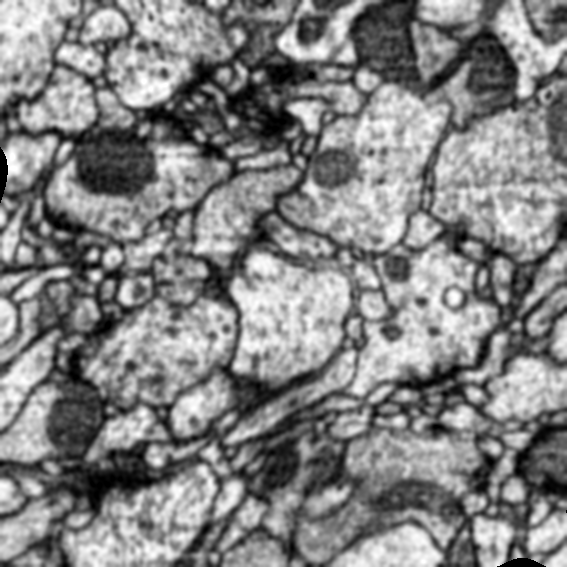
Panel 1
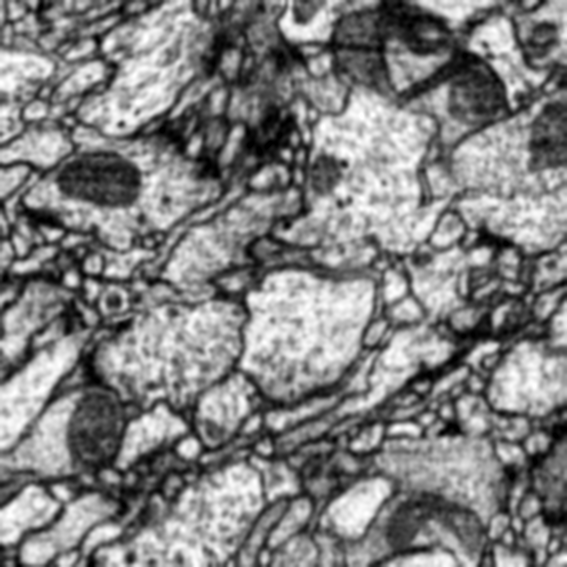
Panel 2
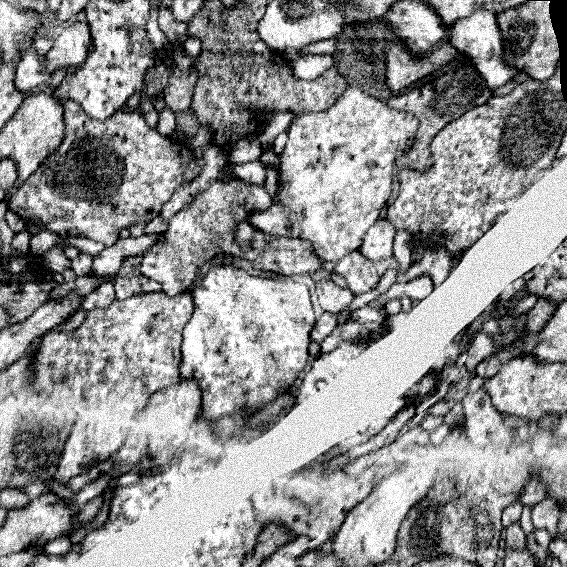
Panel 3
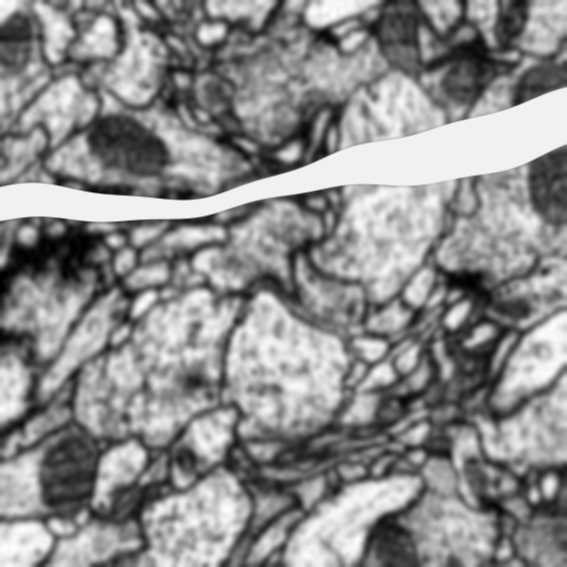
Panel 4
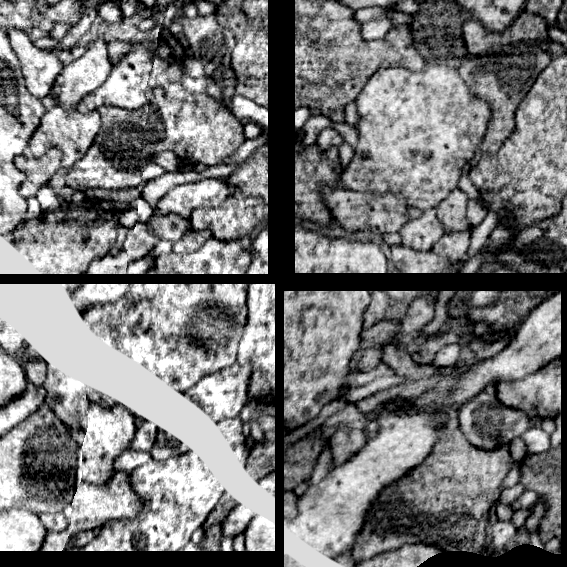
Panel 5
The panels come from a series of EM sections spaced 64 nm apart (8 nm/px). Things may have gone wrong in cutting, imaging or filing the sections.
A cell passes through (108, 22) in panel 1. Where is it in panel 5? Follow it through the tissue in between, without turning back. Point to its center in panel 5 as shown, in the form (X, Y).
(89, 71)

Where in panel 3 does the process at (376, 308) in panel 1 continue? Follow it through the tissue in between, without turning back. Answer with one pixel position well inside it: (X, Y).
(373, 320)

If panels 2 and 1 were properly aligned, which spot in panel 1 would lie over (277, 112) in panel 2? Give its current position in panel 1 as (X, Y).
(280, 116)

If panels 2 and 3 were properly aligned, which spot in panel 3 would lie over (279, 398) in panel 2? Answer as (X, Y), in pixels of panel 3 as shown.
(221, 397)

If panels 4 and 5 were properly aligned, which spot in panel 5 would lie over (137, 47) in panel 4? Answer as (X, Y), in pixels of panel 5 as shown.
(129, 50)

